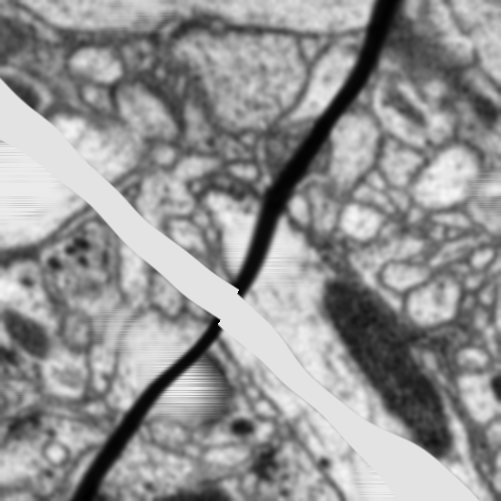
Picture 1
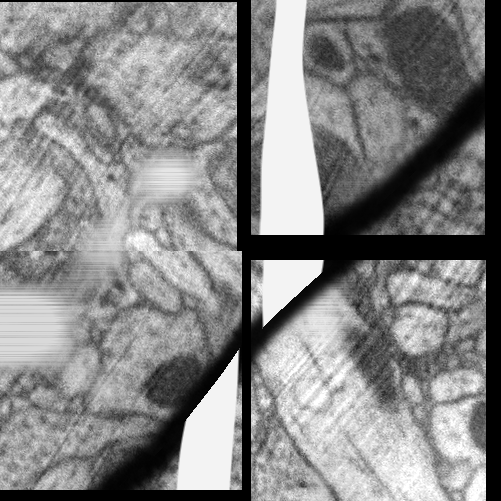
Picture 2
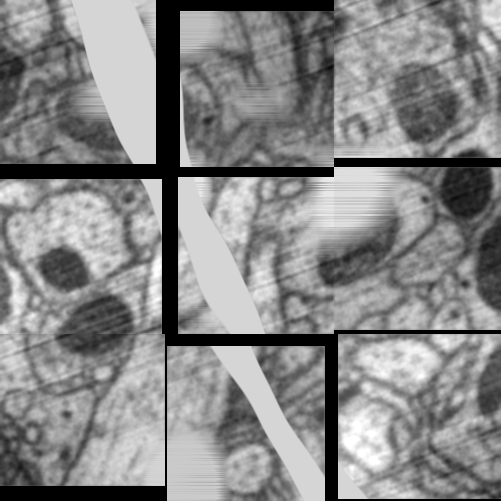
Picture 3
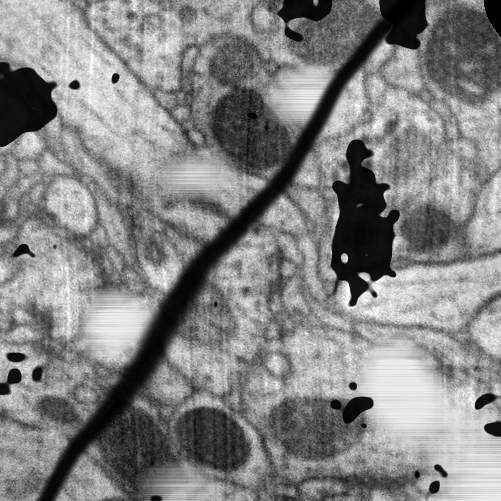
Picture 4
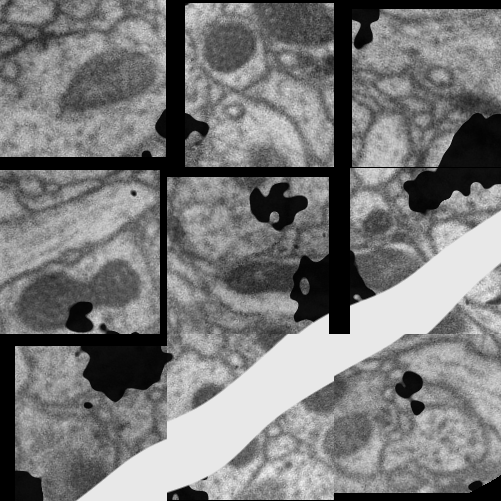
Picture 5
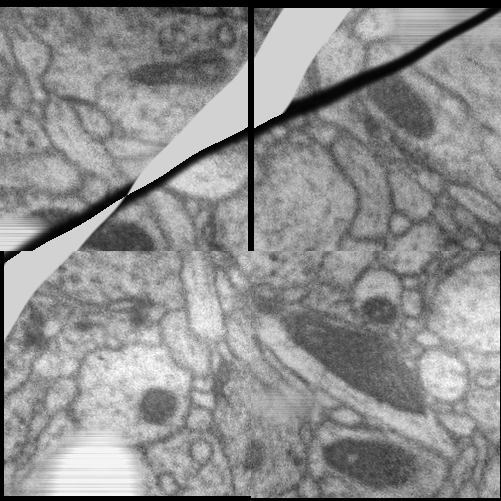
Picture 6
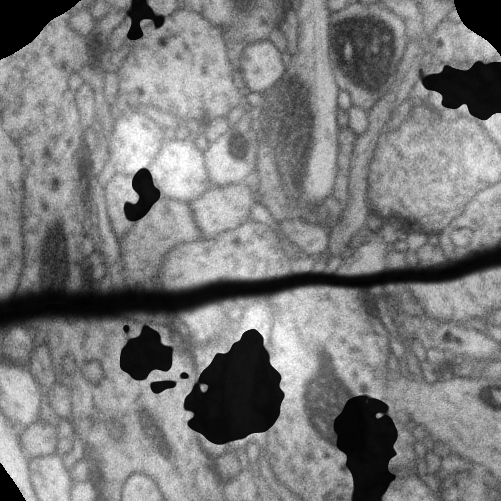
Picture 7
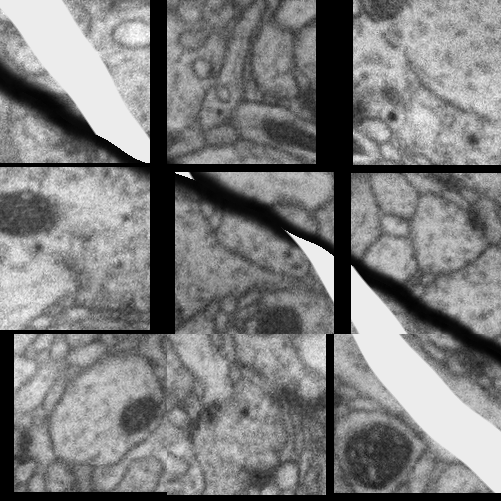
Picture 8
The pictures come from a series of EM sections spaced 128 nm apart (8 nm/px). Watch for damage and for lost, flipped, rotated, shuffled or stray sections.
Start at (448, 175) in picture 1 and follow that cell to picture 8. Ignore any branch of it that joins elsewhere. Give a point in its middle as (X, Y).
(390, 262)

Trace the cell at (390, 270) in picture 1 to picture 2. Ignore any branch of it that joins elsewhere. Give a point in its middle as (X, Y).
(407, 285)

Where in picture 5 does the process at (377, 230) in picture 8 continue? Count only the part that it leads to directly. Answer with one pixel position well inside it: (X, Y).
(304, 104)

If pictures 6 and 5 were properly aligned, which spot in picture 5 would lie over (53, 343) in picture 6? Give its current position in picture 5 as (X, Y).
(123, 428)

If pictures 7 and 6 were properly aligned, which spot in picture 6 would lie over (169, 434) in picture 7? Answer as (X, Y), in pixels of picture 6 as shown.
(112, 87)

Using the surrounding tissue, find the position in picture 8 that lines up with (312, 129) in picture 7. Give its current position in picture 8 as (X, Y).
(339, 357)

